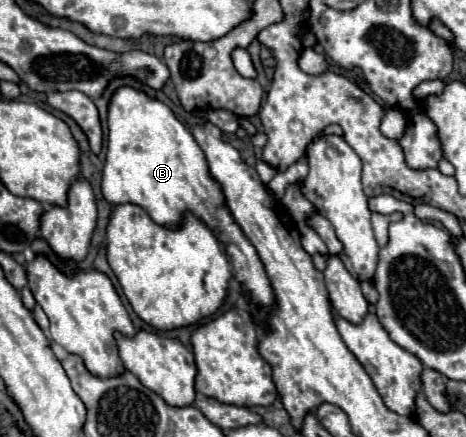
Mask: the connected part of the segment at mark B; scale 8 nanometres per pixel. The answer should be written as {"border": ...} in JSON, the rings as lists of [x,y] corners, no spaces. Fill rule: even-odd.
{"border":[[[122,86],[118,88],[108,104],[108,152],[106,152],[106,164],[102,172],[102,192],[104,198],[114,206],[114,204],[138,204],[148,214],[156,224],[174,228],[180,224],[182,214],[188,210],[196,214],[204,224],[208,224],[212,230],[218,228],[218,240],[226,246],[226,252],[232,260],[234,266],[234,276],[240,282],[242,290],[248,290],[252,296],[252,304],[272,304],[274,294],[268,282],[268,276],[262,268],[262,262],[254,250],[254,246],[244,238],[242,230],[238,224],[232,220],[224,206],[224,196],[220,192],[220,186],[210,178],[208,174],[208,164],[204,158],[204,152],[196,144],[194,136],[190,130],[174,116],[174,112],[160,100],[150,98],[144,90],[136,90],[132,86]]]}

